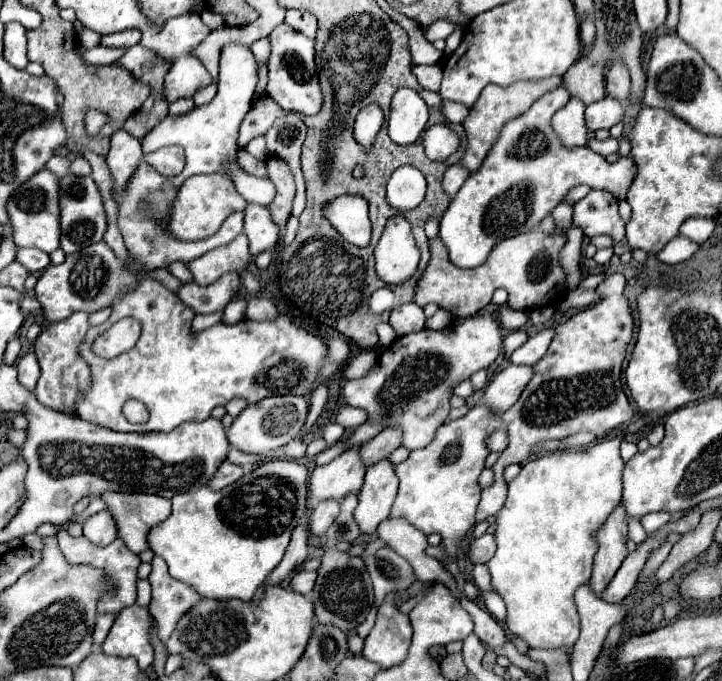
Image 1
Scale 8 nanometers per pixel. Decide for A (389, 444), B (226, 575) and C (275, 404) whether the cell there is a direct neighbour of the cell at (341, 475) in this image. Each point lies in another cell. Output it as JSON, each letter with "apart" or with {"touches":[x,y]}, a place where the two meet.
{"A":{"touches":[361,458]},"B":{"touches":[307,487]},"C":"apart"}

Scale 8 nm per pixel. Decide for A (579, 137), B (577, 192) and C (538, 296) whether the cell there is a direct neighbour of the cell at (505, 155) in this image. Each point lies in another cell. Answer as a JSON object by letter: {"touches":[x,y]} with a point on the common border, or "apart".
{"A":{"touches":[555,132]},"B":{"touches":[573,186]},"C":{"touches":[487,256]}}

